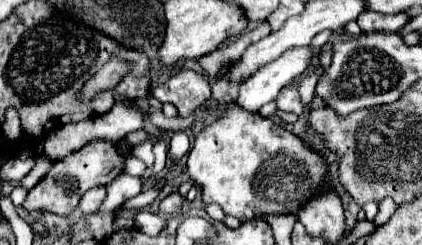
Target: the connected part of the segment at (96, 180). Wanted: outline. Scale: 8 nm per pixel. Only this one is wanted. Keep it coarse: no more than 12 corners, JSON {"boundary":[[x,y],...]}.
{"boundary":[[92,140],[56,160],[28,212],[68,216],[86,190],[118,178],[128,156]]}

